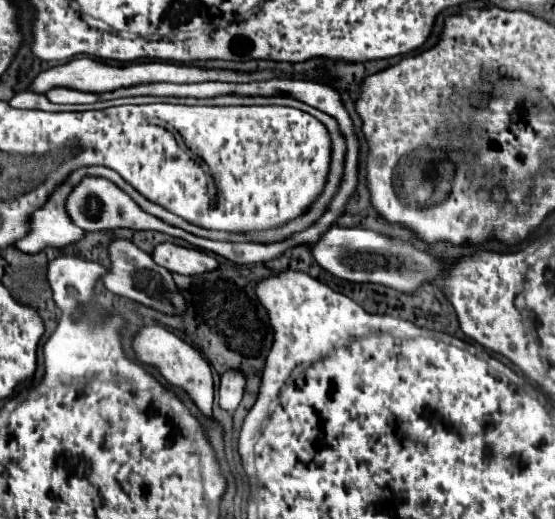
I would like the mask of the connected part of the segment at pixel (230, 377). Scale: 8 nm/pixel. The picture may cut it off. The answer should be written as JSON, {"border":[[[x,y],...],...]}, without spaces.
{"border":[[[227,371],[221,375],[221,385],[219,385],[219,405],[227,411],[235,411],[237,405],[243,399],[245,393],[245,381],[247,375],[243,371]]]}

